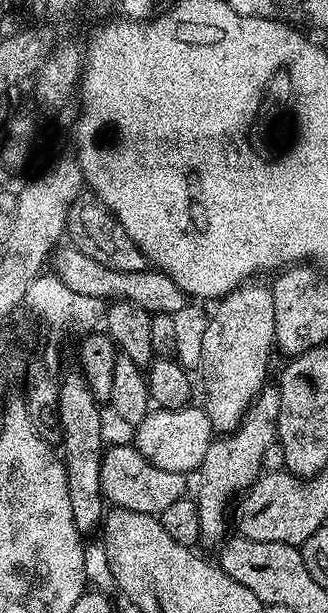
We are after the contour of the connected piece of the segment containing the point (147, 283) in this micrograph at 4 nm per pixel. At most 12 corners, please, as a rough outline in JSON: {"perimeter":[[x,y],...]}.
{"perimeter":[[69,245],[54,273],[78,295],[178,314],[188,297],[157,269],[108,269]]}

